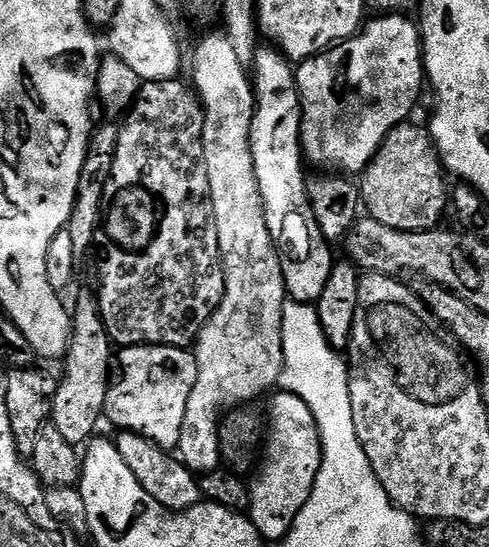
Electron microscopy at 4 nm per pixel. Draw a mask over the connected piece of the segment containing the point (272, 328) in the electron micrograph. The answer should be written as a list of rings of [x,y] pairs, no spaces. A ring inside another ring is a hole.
[[[213,31],[205,34],[210,36],[202,38],[201,45],[193,56],[191,84],[205,110],[203,150],[207,162],[213,213],[219,234],[221,261],[225,271],[225,293],[223,302],[219,302],[215,314],[207,322],[207,326],[203,326],[203,330],[197,335],[195,341],[197,377],[195,386],[191,386],[191,396],[187,398],[183,428],[176,447],[181,463],[186,464],[195,474],[213,472],[216,468],[222,467],[217,425],[221,423],[223,413],[238,406],[248,405],[256,401],[253,399],[260,392],[272,393],[278,387],[283,370],[281,325],[283,324],[283,306],[287,299],[283,270],[277,247],[273,245],[271,230],[267,230],[265,207],[263,198],[259,194],[259,182],[255,178],[255,162],[251,154],[251,126],[255,107],[251,76],[246,65],[241,64],[236,57],[235,46],[231,46],[224,31]]]

